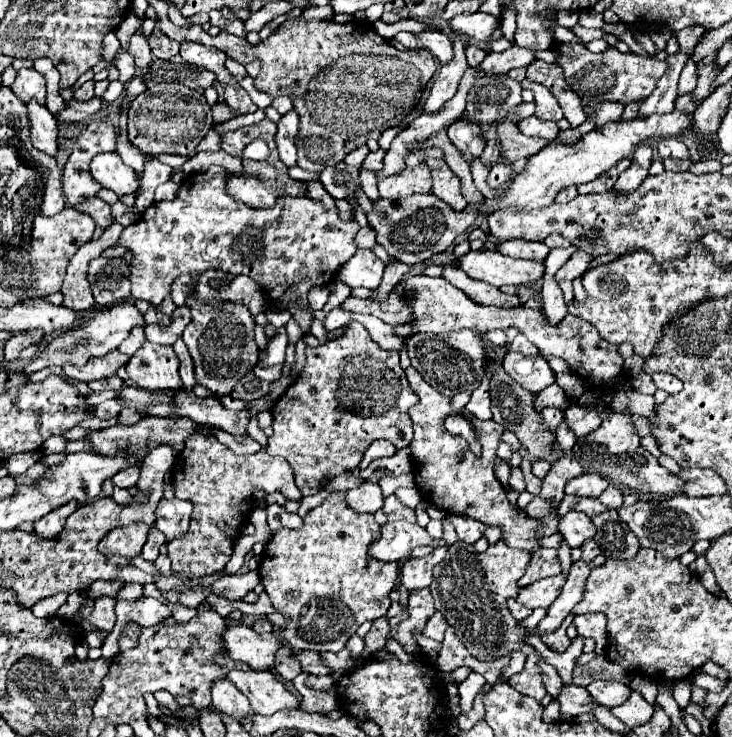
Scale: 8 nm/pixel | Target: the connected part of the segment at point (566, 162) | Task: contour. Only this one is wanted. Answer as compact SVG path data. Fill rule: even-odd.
M678 109L670 113L654 113L648 117L632 117L632 119L618 119L618 121L608 121L602 127L592 129L590 133L582 135L576 139L576 143L560 143L552 141L546 145L542 151L532 155L528 159L526 171L516 175L510 183L510 187L504 191L500 197L498 209L536 209L550 205L556 197L556 193L568 185L580 185L594 181L608 169L612 169L620 159L628 157L638 145L646 143L648 139L656 137L674 137L688 129L692 123L690 113L682 113Z

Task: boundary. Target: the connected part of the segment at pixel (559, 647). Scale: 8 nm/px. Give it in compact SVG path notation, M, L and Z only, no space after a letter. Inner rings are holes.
M568 615L564 621L562 621L562 625L558 627L558 631L552 631L550 635L542 635L542 641L552 649L552 651L556 651L556 653L564 653L568 647L570 647L570 637L566 635L566 629L568 629L568 625L572 623L572 615Z

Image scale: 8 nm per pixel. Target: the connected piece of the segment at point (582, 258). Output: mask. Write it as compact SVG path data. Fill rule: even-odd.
M578 249L578 251L560 267L560 271L556 273L556 279L558 279L558 283L560 283L562 291L564 291L564 299L566 299L566 301L572 301L572 299L574 299L574 295L572 295L572 281L574 281L576 277L580 277L580 275L590 267L592 261L594 261L594 257L586 255L582 249Z

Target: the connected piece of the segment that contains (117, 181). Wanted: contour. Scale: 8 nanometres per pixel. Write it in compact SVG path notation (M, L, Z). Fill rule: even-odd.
M116 151L96 155L90 163L90 173L102 187L112 189L118 197L136 193L136 189L138 189L136 171L130 169L128 165L124 165L124 161L120 159L120 155Z

